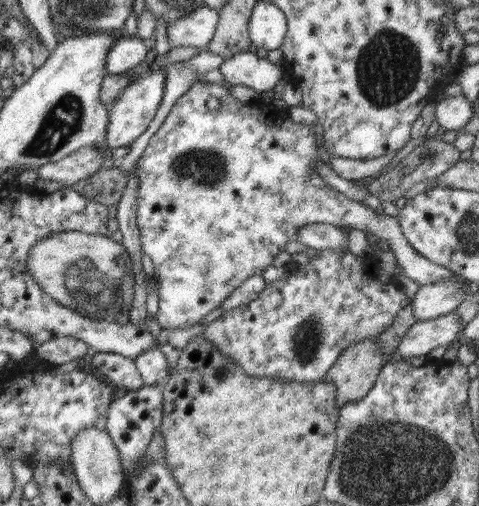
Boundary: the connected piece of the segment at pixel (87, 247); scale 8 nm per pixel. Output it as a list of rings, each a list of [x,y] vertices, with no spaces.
[[[60,232],[35,243],[28,268],[43,291],[58,304],[95,321],[114,321],[129,312],[134,300],[135,272],[122,243],[107,235]]]

